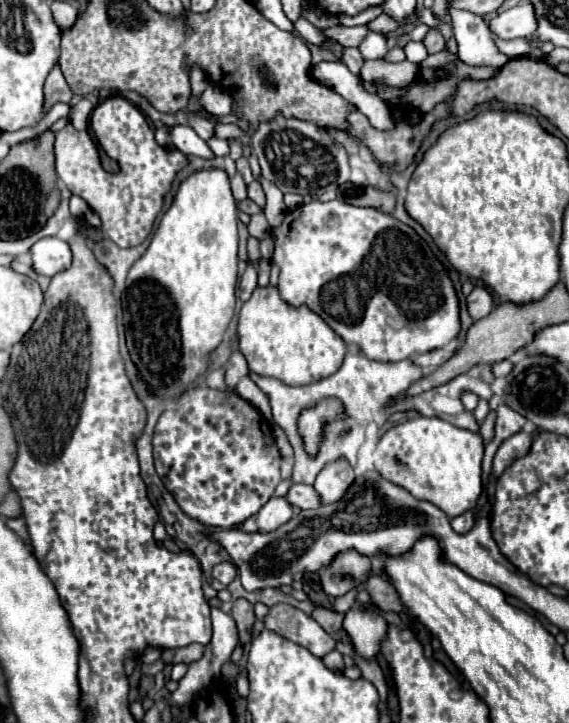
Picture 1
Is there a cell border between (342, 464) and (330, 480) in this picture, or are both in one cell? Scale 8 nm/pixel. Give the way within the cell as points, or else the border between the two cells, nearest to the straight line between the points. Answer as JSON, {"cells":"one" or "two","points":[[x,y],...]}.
{"cells":"one","points":[[330,475]]}

